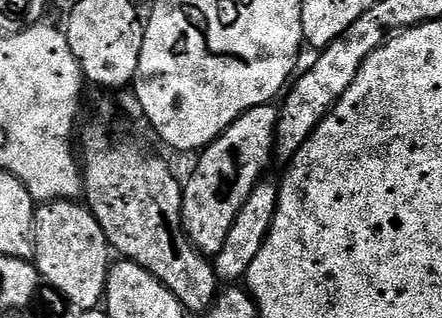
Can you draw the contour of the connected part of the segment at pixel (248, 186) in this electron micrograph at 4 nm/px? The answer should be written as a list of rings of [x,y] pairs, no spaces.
[[[266,103],[237,117],[237,121],[233,121],[221,137],[203,148],[195,172],[185,179],[183,224],[191,243],[204,255],[213,257],[221,253],[225,237],[229,237],[233,221],[237,221],[237,213],[241,213],[241,205],[245,205],[253,189],[264,178],[263,170],[272,166],[279,113],[278,106]]]

